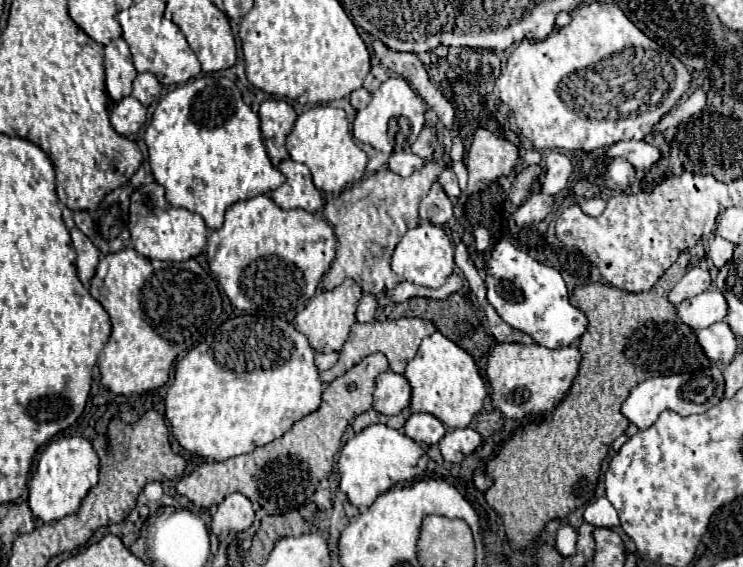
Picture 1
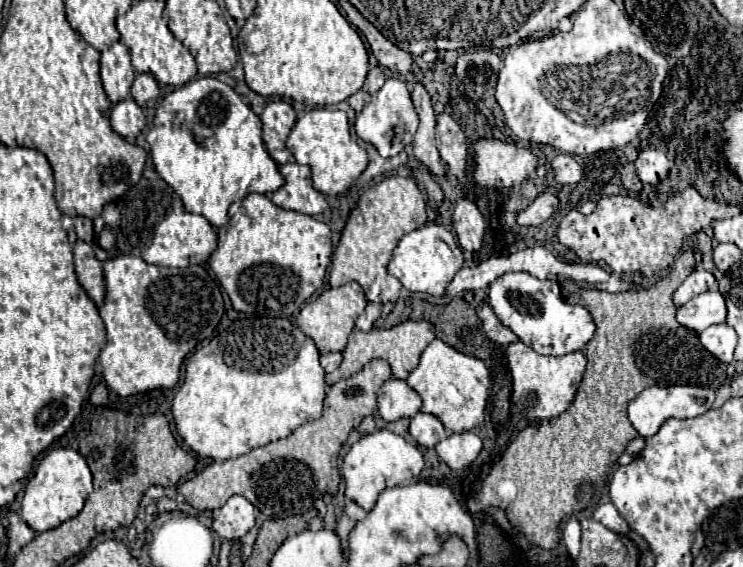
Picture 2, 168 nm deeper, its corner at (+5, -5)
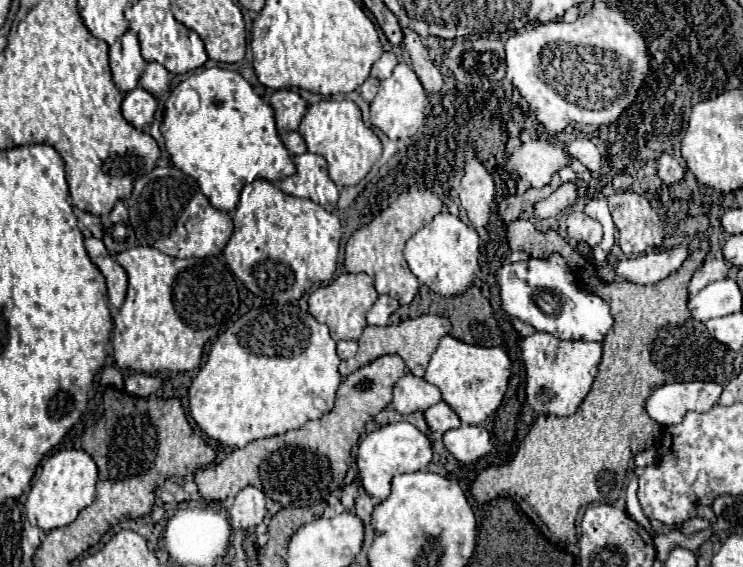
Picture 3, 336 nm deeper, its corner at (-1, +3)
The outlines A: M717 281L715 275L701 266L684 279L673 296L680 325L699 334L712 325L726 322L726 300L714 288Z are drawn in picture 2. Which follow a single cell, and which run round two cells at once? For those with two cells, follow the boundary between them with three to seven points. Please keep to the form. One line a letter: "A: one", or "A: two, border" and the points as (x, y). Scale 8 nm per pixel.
A: two, border (714, 288), (697, 294), (677, 308)

